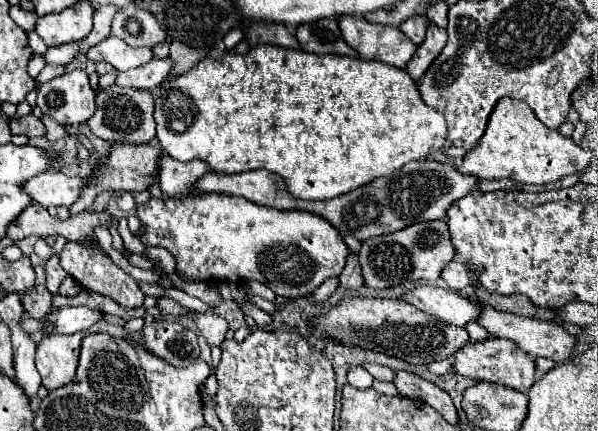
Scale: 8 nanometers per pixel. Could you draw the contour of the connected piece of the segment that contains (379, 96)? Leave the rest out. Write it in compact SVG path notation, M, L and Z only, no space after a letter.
M258 45L250 49L244 55L234 55L234 53L224 53L220 61L216 59L204 59L200 65L196 65L192 71L170 77L164 81L156 93L154 93L154 119L156 119L156 137L170 157L190 163L194 159L208 161L208 165L216 173L244 173L244 171L254 171L254 169L268 169L272 173L278 173L284 177L288 191L300 199L312 199L312 201L326 201L332 197L340 197L344 193L350 193L366 183L372 183L378 177L386 177L400 167L404 167L410 161L420 161L426 159L428 155L440 151L446 141L446 121L444 117L426 105L418 93L416 83L412 77L398 67L392 67L388 63L380 61L362 61L356 57L316 57L310 53L304 53L300 49L284 49L284 47L274 47L274 45Z

